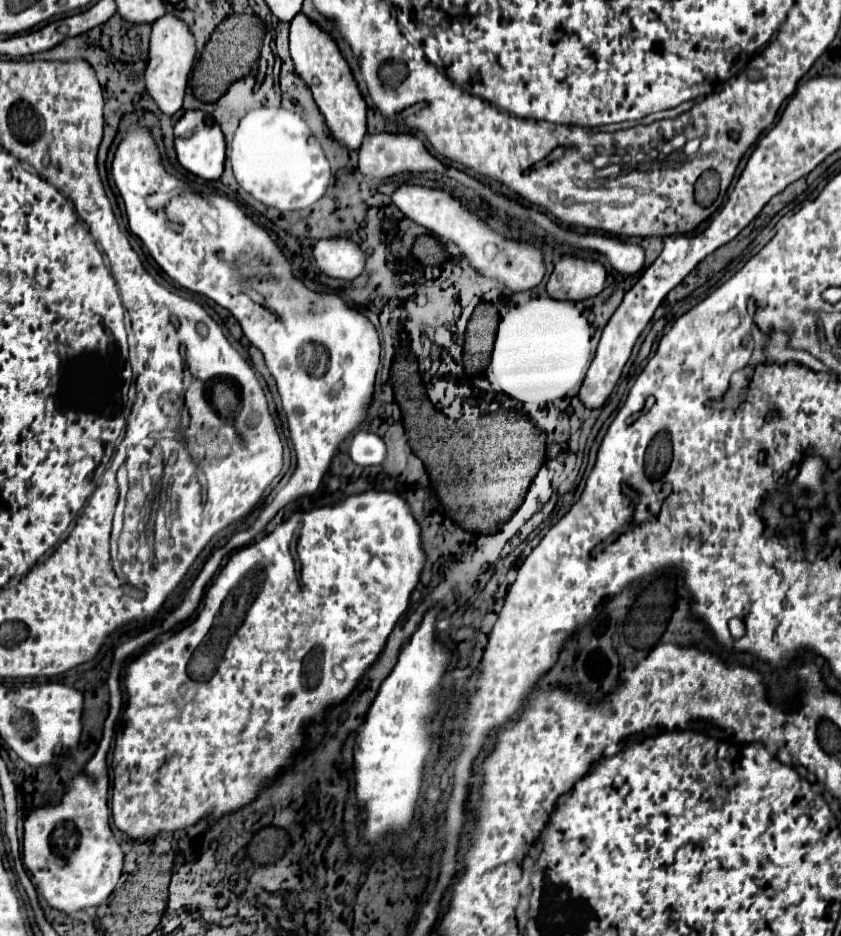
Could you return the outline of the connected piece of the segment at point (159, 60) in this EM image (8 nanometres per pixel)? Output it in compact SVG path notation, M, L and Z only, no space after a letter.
M166 13L162 19L158 19L158 23L154 23L144 81L148 95L154 99L158 109L168 117L172 117L182 107L184 91L188 85L188 73L194 65L194 57L196 57L196 41L184 21Z

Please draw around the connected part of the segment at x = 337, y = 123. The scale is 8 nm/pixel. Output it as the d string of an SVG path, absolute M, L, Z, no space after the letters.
M300 13L298 19L290 23L290 57L294 61L298 77L306 83L320 113L324 115L334 139L342 147L358 151L366 135L366 103L334 39L328 33L320 31L318 25L314 25L304 13Z

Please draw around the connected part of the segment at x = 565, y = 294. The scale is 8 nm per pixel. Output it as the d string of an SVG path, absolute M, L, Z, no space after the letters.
M564 255L548 279L548 295L560 301L584 301L604 289L606 271L598 261Z

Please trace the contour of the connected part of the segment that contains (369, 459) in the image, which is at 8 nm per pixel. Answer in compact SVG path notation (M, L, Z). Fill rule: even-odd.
M358 431L350 443L350 457L356 465L380 465L386 457L386 443L380 435Z

